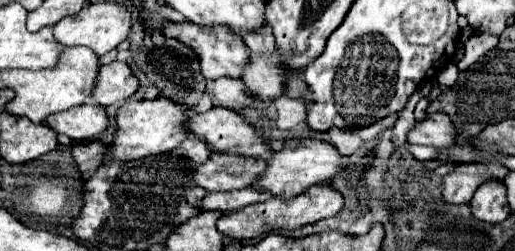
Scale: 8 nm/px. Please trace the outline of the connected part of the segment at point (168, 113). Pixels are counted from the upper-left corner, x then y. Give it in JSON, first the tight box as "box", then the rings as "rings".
{"box":[109,97,193,161],"rings":[[[157,97],[151,101],[125,101],[117,111],[117,133],[111,141],[109,155],[117,161],[133,161],[175,149],[177,145],[181,145],[181,141],[193,137],[193,133],[185,129],[187,111],[187,105],[179,105],[177,101],[169,101],[167,97]]]}

